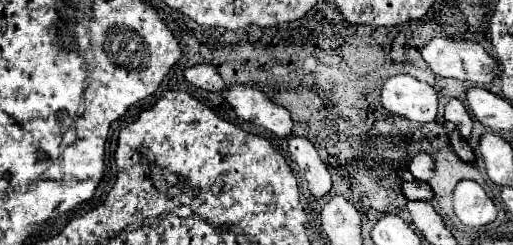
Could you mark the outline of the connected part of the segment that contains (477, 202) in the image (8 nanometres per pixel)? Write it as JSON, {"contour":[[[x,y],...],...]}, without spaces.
{"contour":[[[463,179],[453,191],[453,209],[463,225],[481,227],[497,217],[497,209],[479,183]]]}

